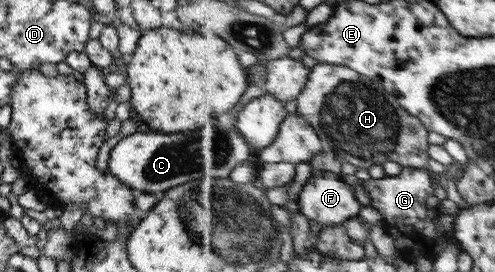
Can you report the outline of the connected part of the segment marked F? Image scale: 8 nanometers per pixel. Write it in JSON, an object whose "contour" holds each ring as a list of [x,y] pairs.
{"contour":[[[332,171],[314,172],[299,201],[303,213],[323,228],[345,224],[361,215],[364,207],[355,189],[343,181],[343,174]]]}

